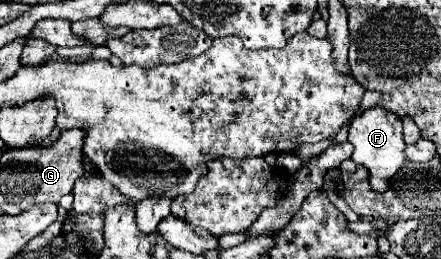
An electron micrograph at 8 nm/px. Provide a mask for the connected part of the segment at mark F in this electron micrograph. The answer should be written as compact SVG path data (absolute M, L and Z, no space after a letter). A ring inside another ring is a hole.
M374 106L364 110L360 116L356 116L348 126L348 142L352 142L354 152L352 160L356 164L362 164L370 172L370 184L376 192L384 192L386 182L404 166L404 138L402 138L402 120L400 116L384 110L382 106Z

